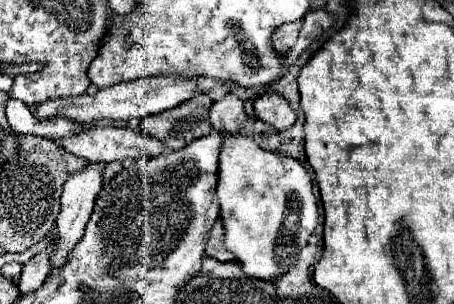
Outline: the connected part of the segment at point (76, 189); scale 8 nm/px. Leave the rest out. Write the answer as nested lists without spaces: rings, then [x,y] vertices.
[[[88,163],[84,169],[72,173],[68,177],[68,181],[64,183],[64,193],[60,197],[60,203],[62,203],[62,209],[60,209],[60,215],[56,219],[56,231],[58,231],[58,241],[56,241],[56,251],[52,253],[52,267],[60,267],[64,265],[64,259],[68,255],[68,251],[72,251],[72,247],[80,241],[80,235],[90,219],[90,213],[92,213],[92,207],[94,207],[94,199],[96,195],[100,193],[102,189],[102,183],[104,183],[104,167],[106,163]]]

